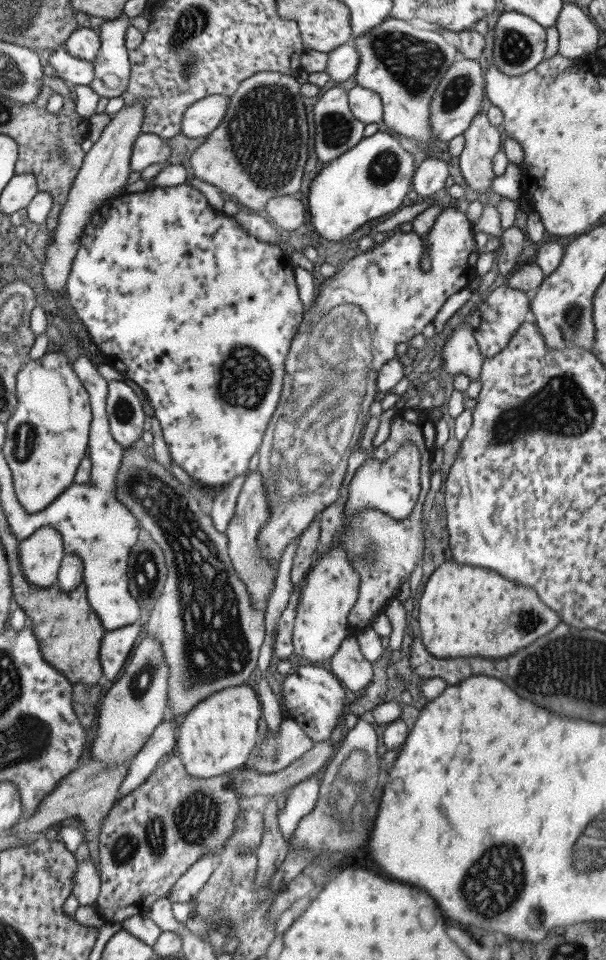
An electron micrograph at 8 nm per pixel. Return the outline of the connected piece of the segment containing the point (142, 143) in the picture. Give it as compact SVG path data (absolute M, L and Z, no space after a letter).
M141 133L132 148L130 169L142 173L148 166L154 164L166 166L170 156L172 156L172 148L165 139L152 133Z

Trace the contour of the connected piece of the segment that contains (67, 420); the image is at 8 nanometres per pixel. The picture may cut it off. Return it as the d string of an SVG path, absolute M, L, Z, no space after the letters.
M60 352L44 353L37 360L28 360L17 374L16 382L17 406L10 420L5 423L6 441L1 448L4 459L12 471L14 493L18 501L29 513L45 509L52 501L74 483L74 474L86 456L89 446L92 409L90 395L84 388L78 366L71 365L66 354Z

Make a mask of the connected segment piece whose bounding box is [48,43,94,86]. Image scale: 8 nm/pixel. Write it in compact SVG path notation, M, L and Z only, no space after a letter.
M64 43L54 49L48 62L64 81L88 86L94 80L94 63L68 53Z

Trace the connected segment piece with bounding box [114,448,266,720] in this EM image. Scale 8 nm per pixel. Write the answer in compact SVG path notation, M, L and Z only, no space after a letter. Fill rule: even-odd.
M124 448L122 466L116 472L114 489L116 497L132 511L139 526L151 534L152 540L160 545L165 556L168 580L147 620L147 634L162 643L171 671L168 715L182 720L200 701L228 687L246 684L257 671L259 652L262 642L266 640L265 611L252 606L246 584L238 578L232 566L226 534L216 530L211 517L200 509L196 494L176 479L172 472L158 464L155 459L148 459L133 448Z

